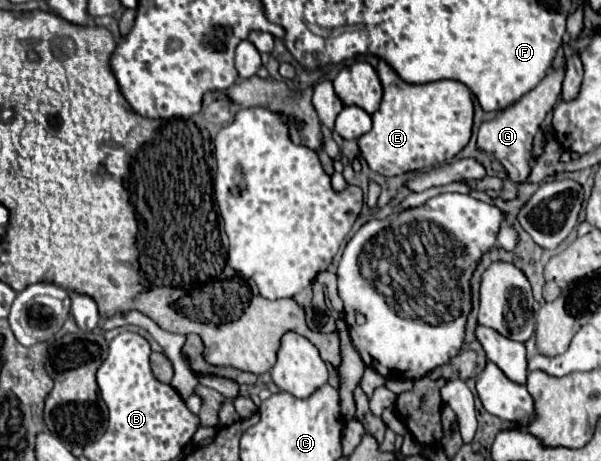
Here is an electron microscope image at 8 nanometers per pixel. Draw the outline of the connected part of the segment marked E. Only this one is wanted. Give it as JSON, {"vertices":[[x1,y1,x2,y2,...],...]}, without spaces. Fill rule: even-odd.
{"vertices":[[379,61,377,73,383,85,383,101,373,113,373,129,359,137,359,149,369,163,369,167,381,175,405,175,409,171,419,171,423,167,435,167,451,161,471,139,473,129,473,95,461,83,453,79,441,79,425,85,405,83,385,61]]}

